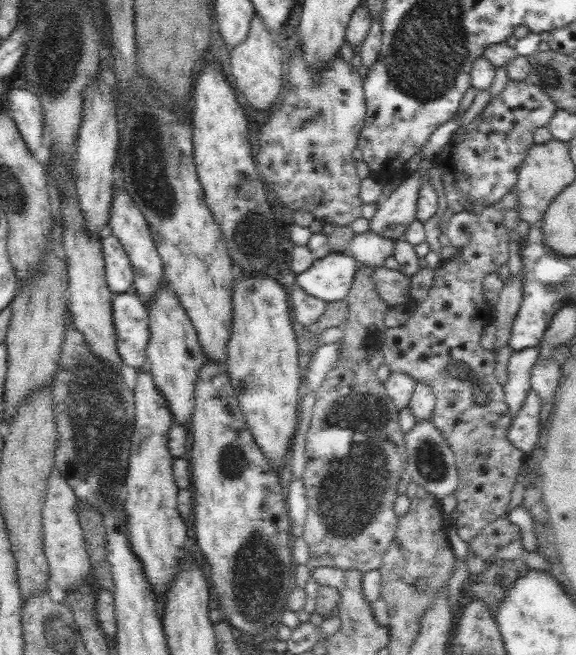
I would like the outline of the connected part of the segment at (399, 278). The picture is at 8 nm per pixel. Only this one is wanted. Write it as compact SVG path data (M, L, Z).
M385 265L375 267L373 279L379 292L387 304L392 307L405 307L412 303L410 296L410 278L399 270L386 268Z

